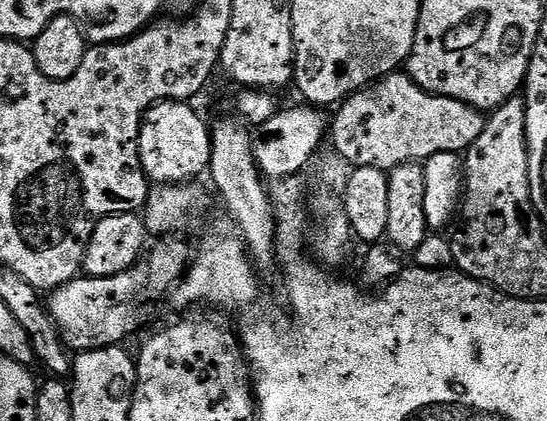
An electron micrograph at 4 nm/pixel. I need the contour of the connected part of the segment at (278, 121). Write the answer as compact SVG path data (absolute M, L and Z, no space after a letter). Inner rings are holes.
M309 104L301 105L294 106L291 110L279 109L278 114L272 116L272 120L268 120L268 124L259 126L253 131L254 159L262 171L263 179L281 180L301 175L303 173L301 170L310 161L313 163L316 155L323 149L322 141L325 143L328 138L327 111Z

